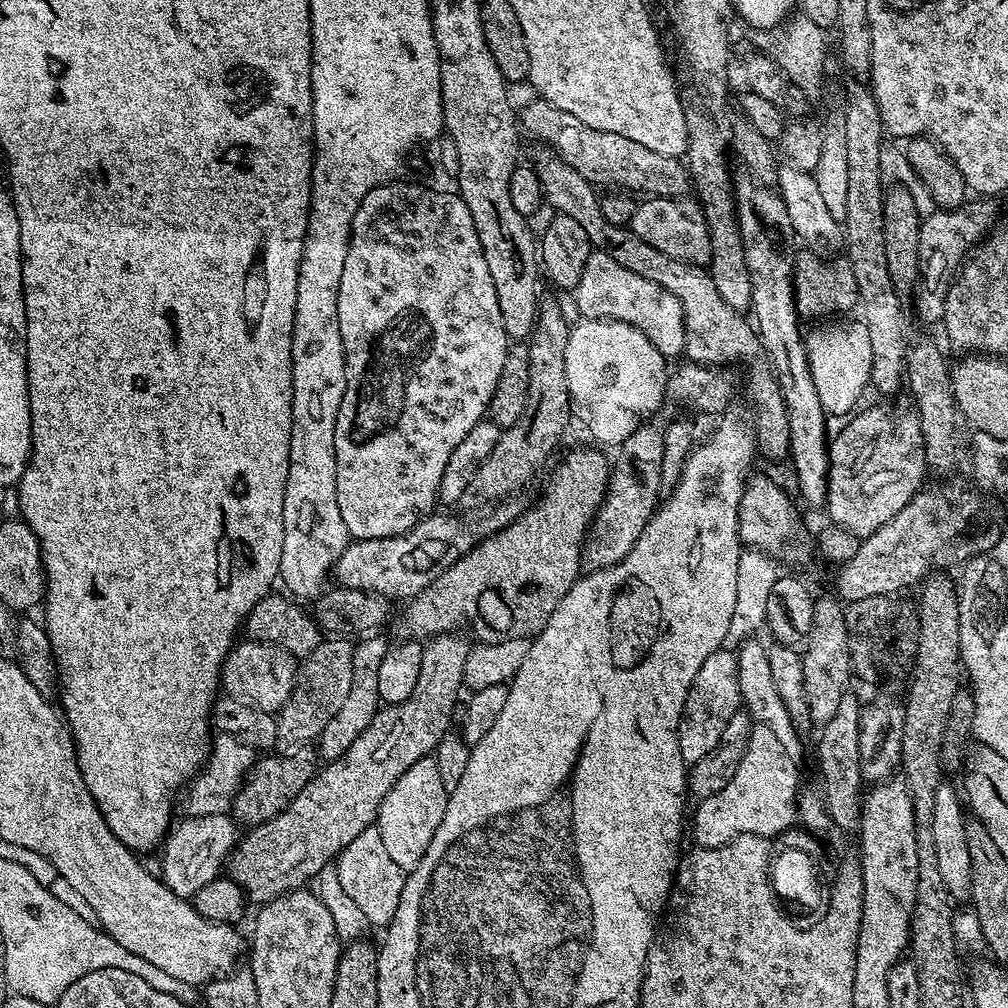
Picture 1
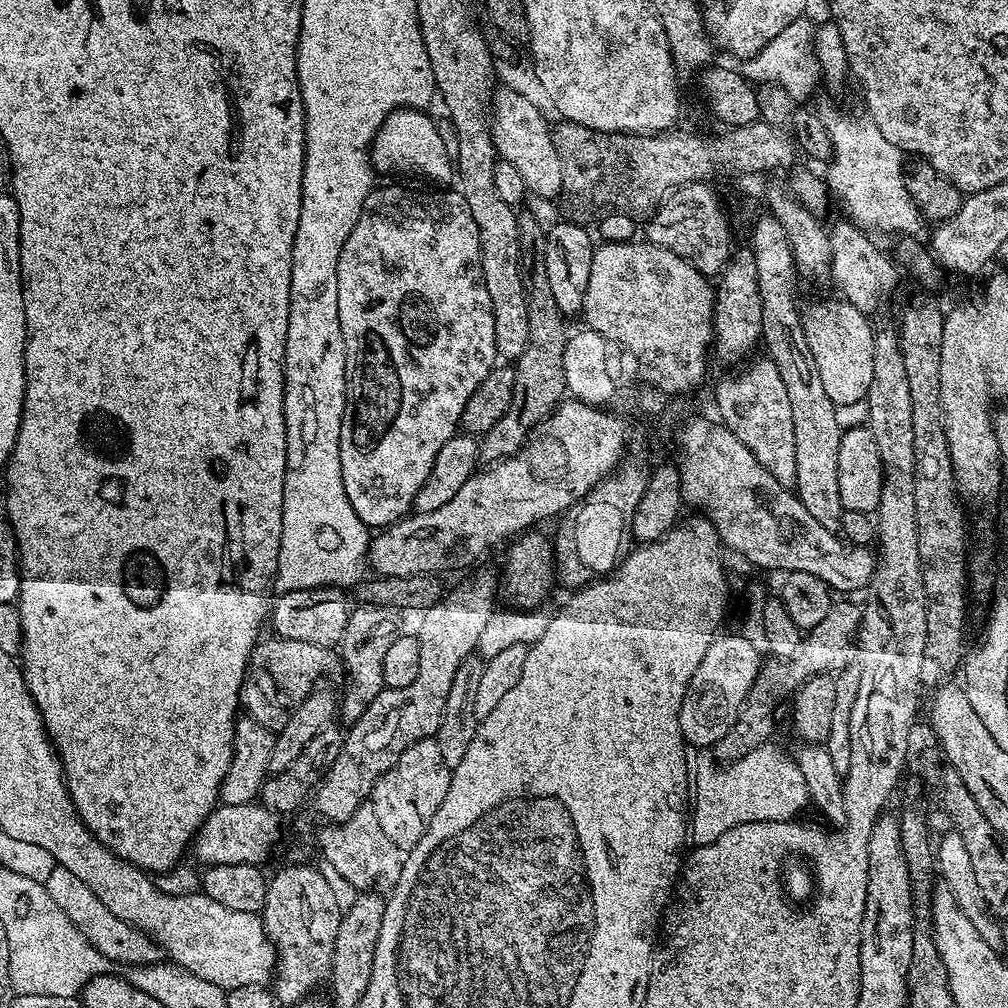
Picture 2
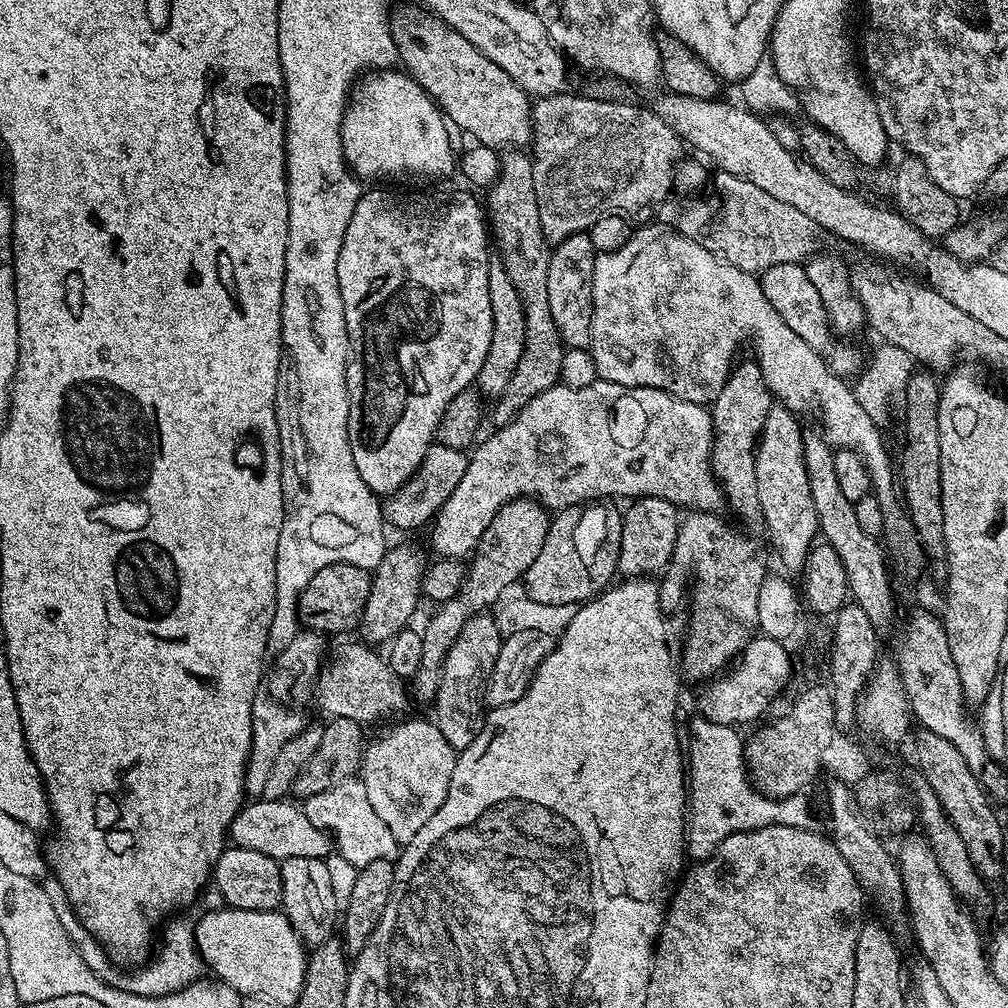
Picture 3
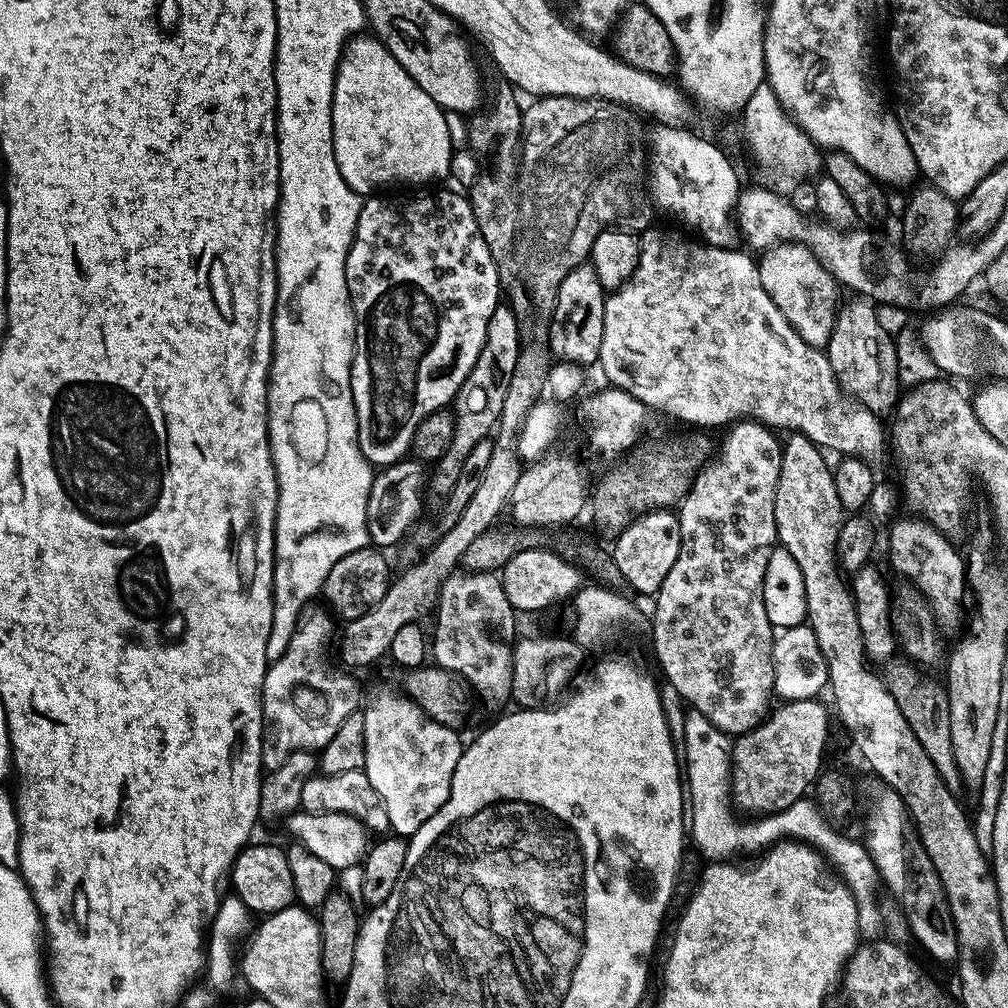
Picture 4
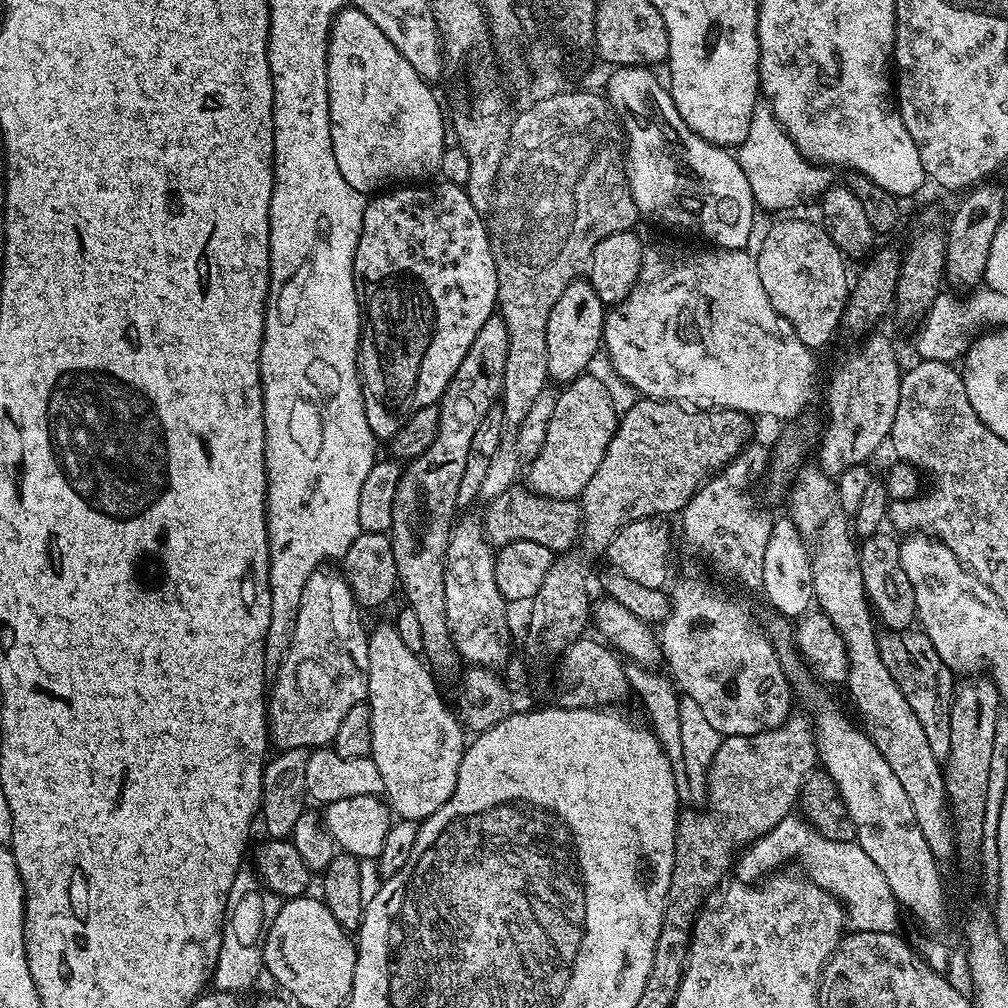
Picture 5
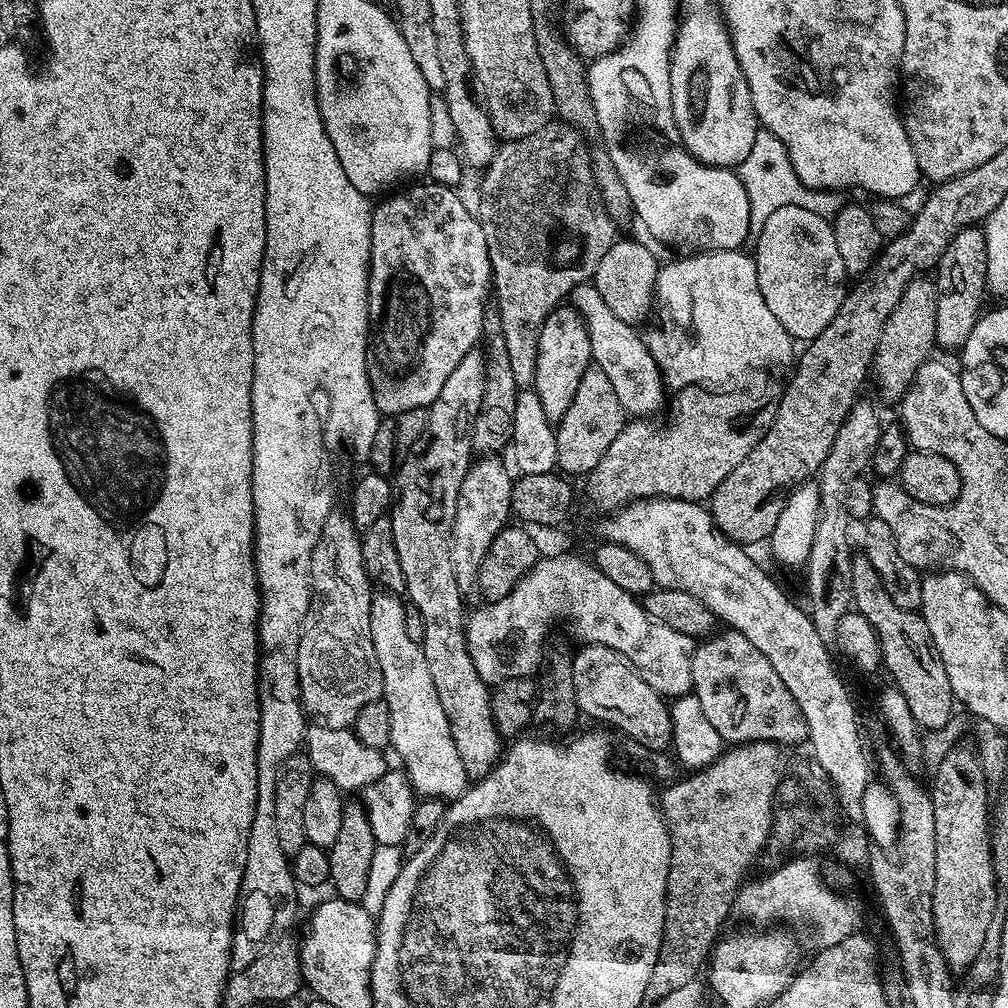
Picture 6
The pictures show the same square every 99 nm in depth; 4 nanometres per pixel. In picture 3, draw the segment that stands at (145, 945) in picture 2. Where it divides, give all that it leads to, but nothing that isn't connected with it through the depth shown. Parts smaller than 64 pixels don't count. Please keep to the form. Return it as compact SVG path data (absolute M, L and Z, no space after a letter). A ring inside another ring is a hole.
M50 876L43 881L43 885L50 906L53 907L54 914L58 915L58 922L62 923L62 928L66 932L66 936L70 938L71 945L74 946L74 950L78 951L82 962L97 975L100 981L123 992L138 994L140 997L162 997L166 994L180 992L191 981L199 979L203 975L204 963L196 949L196 921L198 919L196 914L180 912L171 917L165 923L167 925L164 930L161 929L162 942L158 954L155 953L146 963L143 963L136 974L124 974L114 966L115 961L111 959L107 949L82 926L81 920L78 919L69 904L69 899L66 898L62 884L55 877Z

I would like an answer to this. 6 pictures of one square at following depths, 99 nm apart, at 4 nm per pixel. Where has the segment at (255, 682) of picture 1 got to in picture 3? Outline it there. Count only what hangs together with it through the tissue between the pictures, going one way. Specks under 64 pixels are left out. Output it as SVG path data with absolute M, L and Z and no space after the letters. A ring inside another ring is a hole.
M363 642L355 643L331 649L315 683L314 704L316 700L317 706L328 712L329 717L354 718L354 722L369 726L383 716L402 711L408 704L408 696L410 700L410 692L404 689L405 681L394 674L387 659L376 653L379 651Z

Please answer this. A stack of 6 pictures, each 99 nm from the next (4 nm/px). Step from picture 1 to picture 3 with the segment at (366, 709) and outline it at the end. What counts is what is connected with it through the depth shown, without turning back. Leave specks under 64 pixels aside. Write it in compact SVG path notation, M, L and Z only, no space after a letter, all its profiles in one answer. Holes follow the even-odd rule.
M392 548L384 553L382 562L371 573L372 589L366 600L364 615L358 625L359 639L369 646L387 645L399 632L413 623L416 603L421 603L420 580L424 577L426 559L420 548Z

